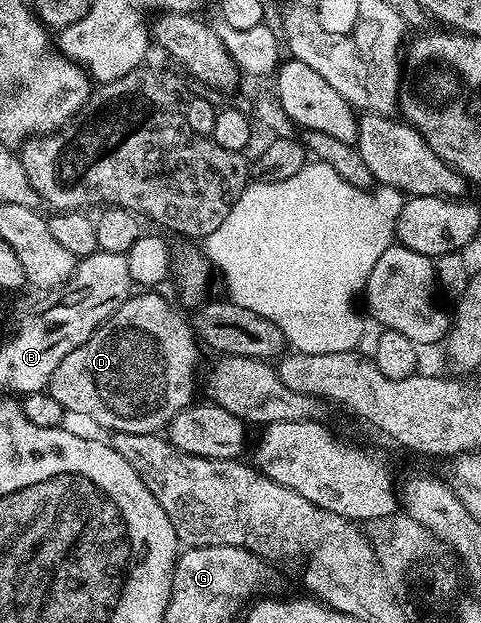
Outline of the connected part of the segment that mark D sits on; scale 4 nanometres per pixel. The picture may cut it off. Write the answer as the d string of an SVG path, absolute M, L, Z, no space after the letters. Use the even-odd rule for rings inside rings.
M141 290L130 295L129 299L123 302L123 306L119 306L119 310L115 310L115 314L111 314L111 318L107 318L107 322L103 322L103 326L99 326L99 330L95 330L95 334L91 334L87 342L83 342L83 346L71 350L71 354L67 354L63 362L59 362L59 367L56 368L47 391L63 405L66 413L73 415L74 412L77 416L86 416L87 419L94 420L99 427L109 428L110 433L157 434L168 429L171 418L175 418L175 414L179 414L181 410L194 403L196 396L193 395L199 392L199 384L197 388L197 359L201 356L200 350L197 349L199 340L194 333L192 323L188 319L184 320L159 293L160 291L157 290Z

